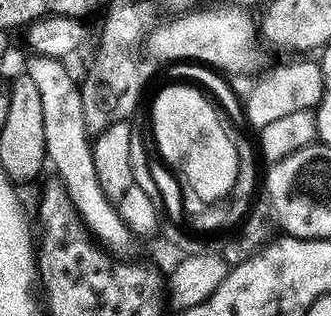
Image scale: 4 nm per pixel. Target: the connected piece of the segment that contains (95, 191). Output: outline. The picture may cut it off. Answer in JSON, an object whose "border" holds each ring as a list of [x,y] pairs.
{"border":[[[34,56],[25,69],[26,76],[37,83],[41,91],[41,112],[45,115],[46,160],[53,168],[54,176],[63,180],[65,191],[73,203],[79,219],[87,232],[108,254],[123,259],[131,249],[131,228],[121,219],[110,197],[106,197],[97,183],[97,167],[93,167],[93,141],[87,124],[82,118],[80,86],[73,83],[64,62],[52,57]]]}

